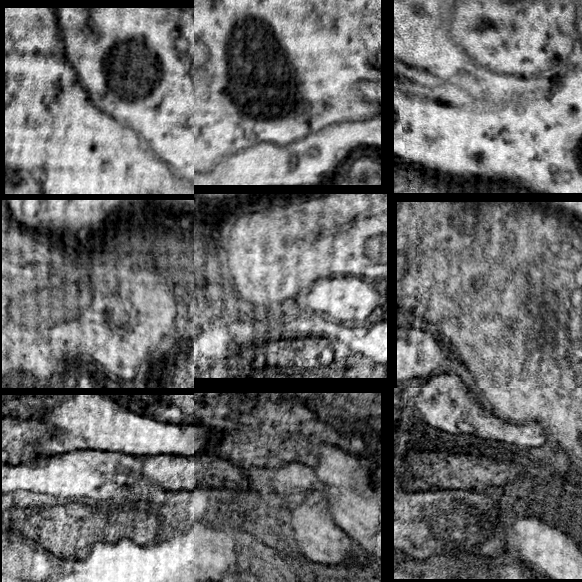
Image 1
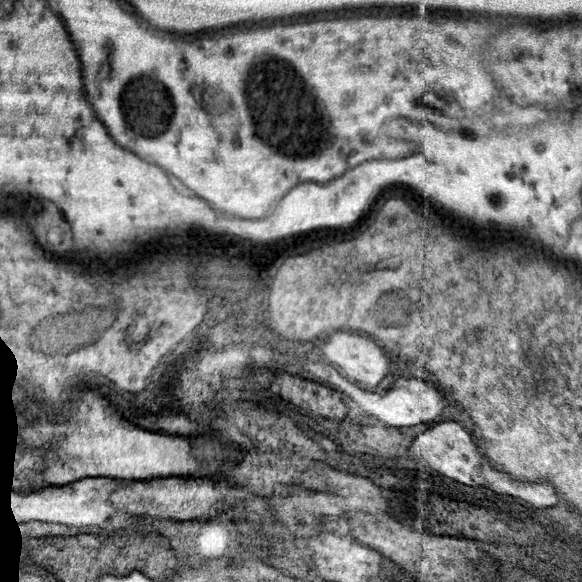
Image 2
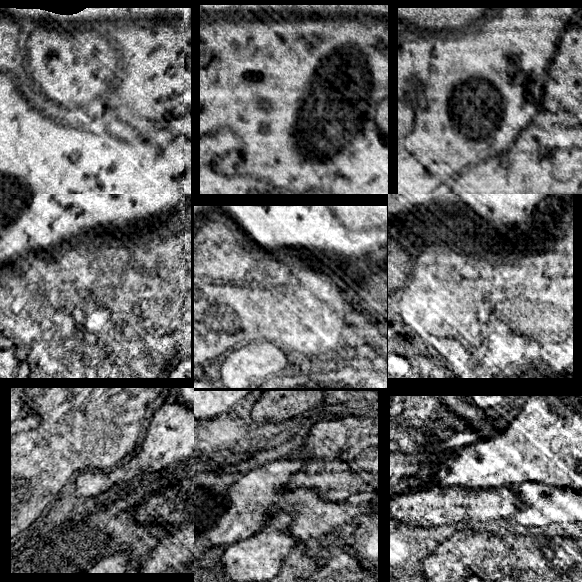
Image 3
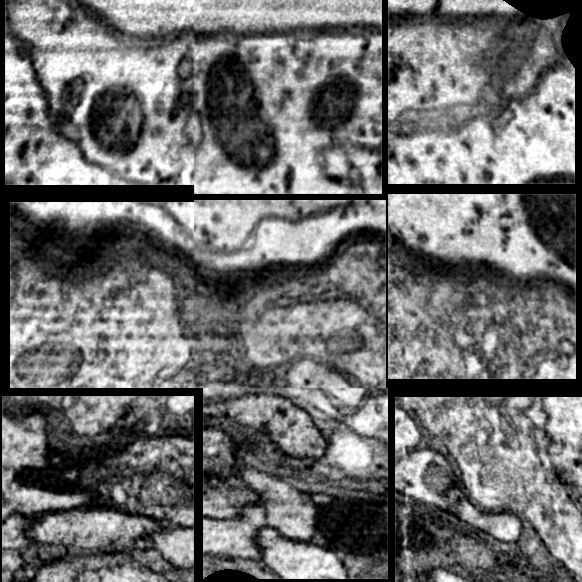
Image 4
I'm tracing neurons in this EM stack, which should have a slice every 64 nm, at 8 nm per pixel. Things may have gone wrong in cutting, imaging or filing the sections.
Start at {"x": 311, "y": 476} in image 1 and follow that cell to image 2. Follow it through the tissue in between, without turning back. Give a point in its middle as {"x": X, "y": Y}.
{"x": 301, "y": 512}

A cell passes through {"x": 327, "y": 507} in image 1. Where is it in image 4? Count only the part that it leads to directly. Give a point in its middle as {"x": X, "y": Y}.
{"x": 310, "y": 571}

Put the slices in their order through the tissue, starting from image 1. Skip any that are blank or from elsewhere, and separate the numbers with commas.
1, 2, 3, 4

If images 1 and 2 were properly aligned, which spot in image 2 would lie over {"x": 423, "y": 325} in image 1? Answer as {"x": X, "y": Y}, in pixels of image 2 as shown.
{"x": 425, "y": 375}

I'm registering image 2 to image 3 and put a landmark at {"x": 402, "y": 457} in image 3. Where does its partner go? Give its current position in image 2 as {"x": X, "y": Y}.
{"x": 207, "y": 437}

